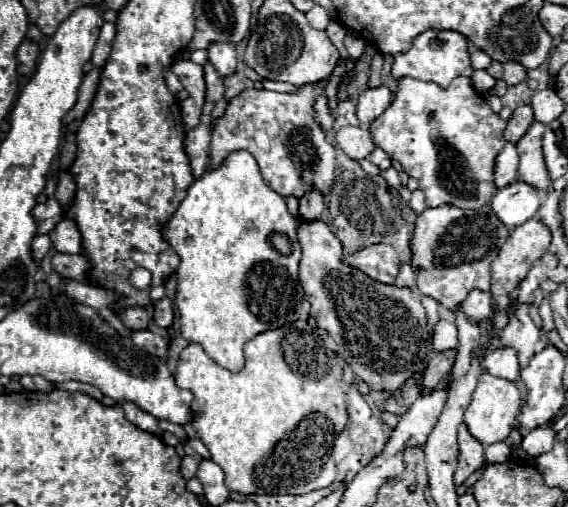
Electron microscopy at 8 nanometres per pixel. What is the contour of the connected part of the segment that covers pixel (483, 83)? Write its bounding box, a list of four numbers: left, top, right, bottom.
[471,70,496,94]

